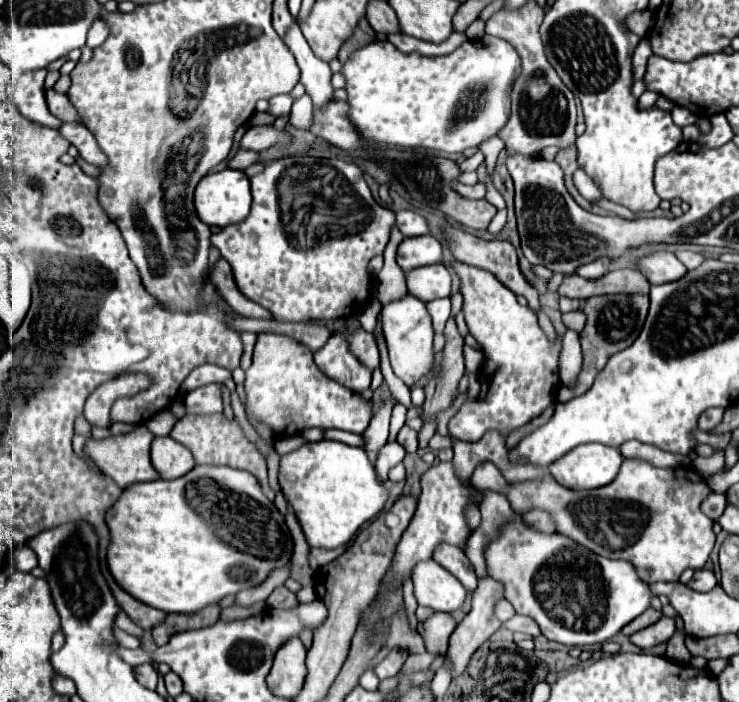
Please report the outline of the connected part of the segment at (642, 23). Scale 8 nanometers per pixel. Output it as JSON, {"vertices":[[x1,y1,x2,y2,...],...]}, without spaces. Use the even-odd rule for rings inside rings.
{"vertices":[[649,9,645,11,635,11,627,17,627,27,629,31,633,31,639,37,645,37,649,33,649,29,653,27,653,13]]}

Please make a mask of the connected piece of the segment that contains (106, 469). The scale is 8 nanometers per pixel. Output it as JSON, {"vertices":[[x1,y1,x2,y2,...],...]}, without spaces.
{"vertices":[[139,425,135,431,131,431,127,435,113,435,113,437,107,437,103,441,89,439,85,443,85,453,97,463,97,467,107,477,111,477,121,489,127,489,133,483,159,479,159,473,155,471,155,467,151,465,151,459,149,459,149,447,151,447,153,437,155,435,145,425]]}

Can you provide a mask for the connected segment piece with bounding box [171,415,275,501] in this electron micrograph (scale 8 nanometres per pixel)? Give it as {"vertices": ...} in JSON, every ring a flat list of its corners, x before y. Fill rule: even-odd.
{"vertices":[[185,415,183,419,179,419,171,431,171,437,179,443,183,443,185,447,191,449,191,453,195,455,197,465,227,465,233,469,245,469,249,473,255,473,255,477,261,483,263,493,267,495,267,499,275,499,275,491,269,485,267,479,267,465,265,459,261,457,261,453,255,449,253,443,249,443,243,433,239,423,233,419,227,419,225,415,211,415,211,417,199,417,199,415],[193,425,203,425,203,431,193,431]]}

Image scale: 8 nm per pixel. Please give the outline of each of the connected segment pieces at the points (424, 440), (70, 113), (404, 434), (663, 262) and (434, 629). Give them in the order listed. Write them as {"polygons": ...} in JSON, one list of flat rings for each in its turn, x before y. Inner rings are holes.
{"polygons":[[[423,421,423,429,419,431,419,449,425,449,429,439,435,435,435,423,433,421]],[[47,89,47,91,45,91,45,97,47,97,47,107,49,107,49,111,51,111,57,119,61,119,61,121,79,121,77,115,75,115,75,109,71,107,71,103,69,103,69,99,67,99,67,95,57,93,55,89]],[[403,427,397,435,397,441,405,447,407,453,415,453,417,451,417,431,413,431,411,427]],[[655,251,651,255,641,257,635,263,637,271,641,271,651,285,669,283,671,279,679,279,679,275,685,275,685,265,669,251]],[[433,613,423,621,423,641,427,651,447,651,449,637,455,629,455,621,447,613]]]}

